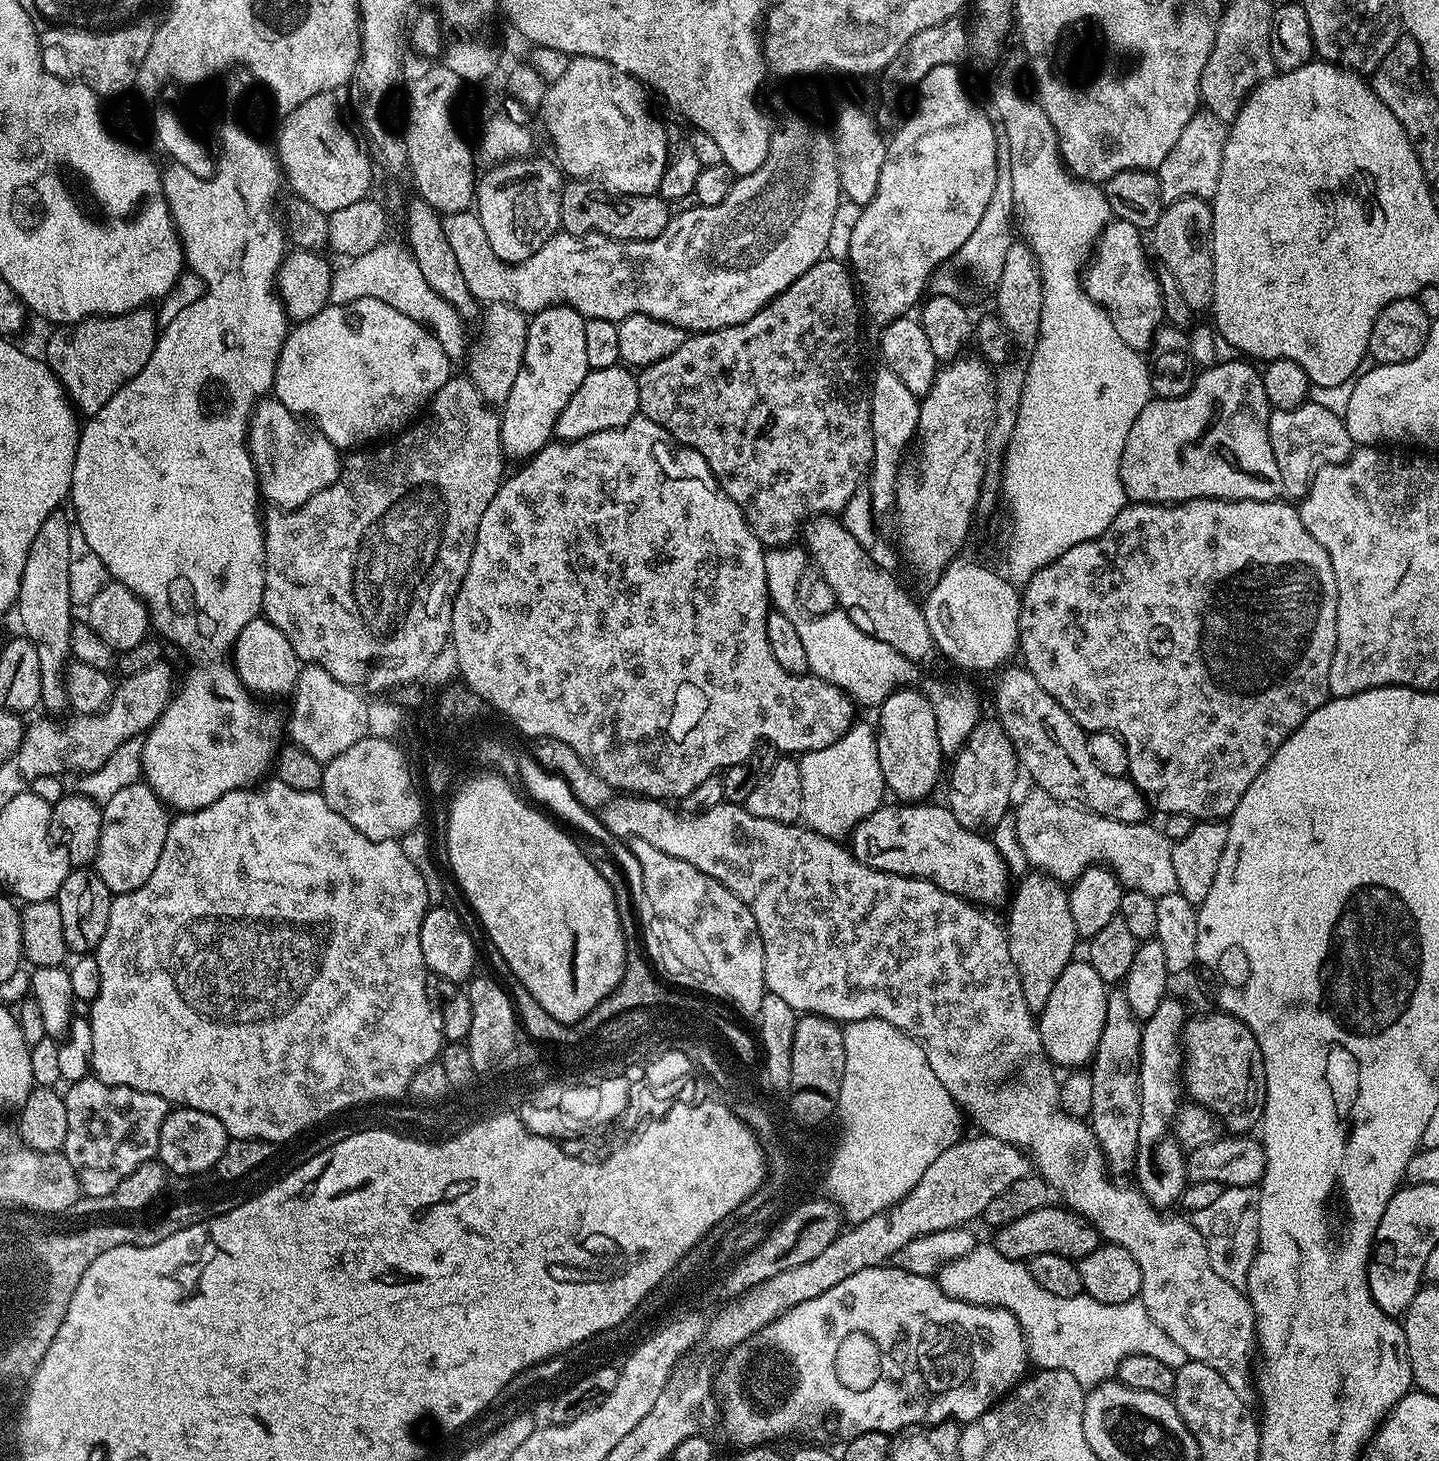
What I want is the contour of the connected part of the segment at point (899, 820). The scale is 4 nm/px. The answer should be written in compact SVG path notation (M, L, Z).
M888 802L874 814L858 822L850 833L850 851L859 864L877 868L883 872L893 872L899 876L914 876L931 880L942 890L962 896L965 900L977 905L1003 905L1010 896L1010 873L1002 854L995 848L987 835L971 832L959 824L950 808L943 803L933 802Z

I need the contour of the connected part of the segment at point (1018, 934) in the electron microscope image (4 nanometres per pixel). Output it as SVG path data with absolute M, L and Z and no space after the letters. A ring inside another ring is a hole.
M1032 870L1019 882L1021 884L1017 888L1015 885L1007 905L1008 949L1022 986L1022 998L1026 998L1030 1011L1038 1014L1046 1006L1050 990L1054 990L1054 982L1058 982L1062 970L1072 963L1072 951L1076 948L1078 937L1074 917L1070 914L1069 889L1061 881L1046 872Z

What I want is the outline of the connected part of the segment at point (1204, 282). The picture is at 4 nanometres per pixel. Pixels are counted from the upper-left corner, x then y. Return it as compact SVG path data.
M1191 196L1171 201L1158 218L1156 227L1151 229L1150 244L1156 247L1155 259L1161 260L1163 271L1174 274L1182 298L1193 313L1211 309L1214 262L1212 261L1212 206L1209 201Z

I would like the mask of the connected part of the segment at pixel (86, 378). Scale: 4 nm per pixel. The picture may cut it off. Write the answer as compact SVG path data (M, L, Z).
M145 306L132 312L123 312L121 316L87 316L76 324L60 326L53 331L56 333L49 338L42 356L81 417L98 414L98 410L102 410L102 406L106 406L106 402L110 402L110 398L114 398L114 394L118 394L118 390L122 390L122 386L126 386L126 382L130 382L134 374L141 372L146 362L150 362L150 354L158 335L158 324L156 328L156 316L152 310Z

